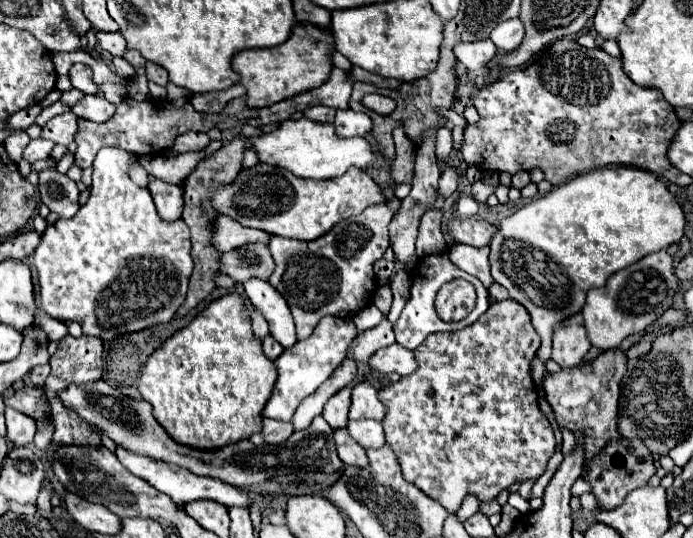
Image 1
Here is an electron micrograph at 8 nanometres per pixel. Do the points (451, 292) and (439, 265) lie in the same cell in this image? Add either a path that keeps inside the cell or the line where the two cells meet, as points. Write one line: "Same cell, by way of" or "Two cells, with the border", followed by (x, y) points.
Two cells, with the border (474, 309), (476, 290), (469, 281), (463, 279), (456, 279), (443, 284), (435, 298)

